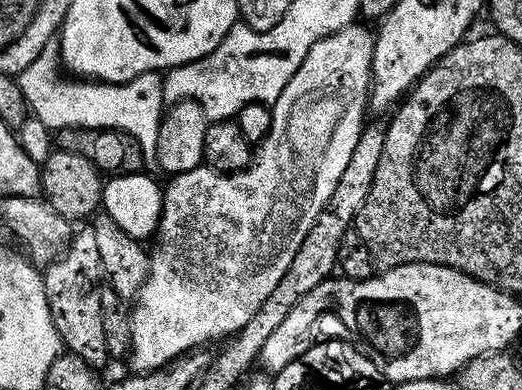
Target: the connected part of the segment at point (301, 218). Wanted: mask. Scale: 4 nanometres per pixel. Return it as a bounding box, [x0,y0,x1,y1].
[128,23,375,374]

